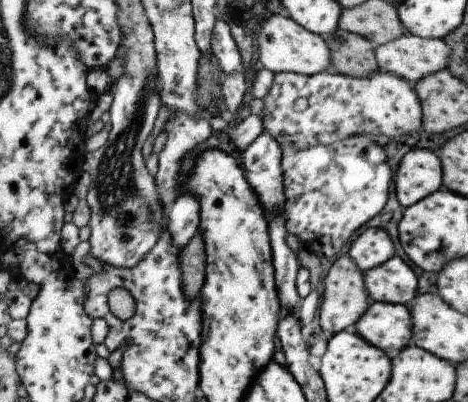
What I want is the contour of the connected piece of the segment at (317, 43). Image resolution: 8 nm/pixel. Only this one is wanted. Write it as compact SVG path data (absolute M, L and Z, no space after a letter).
M272 16L262 24L257 36L257 54L264 68L276 74L295 72L310 76L333 70L332 52L325 37L310 32L290 16Z

